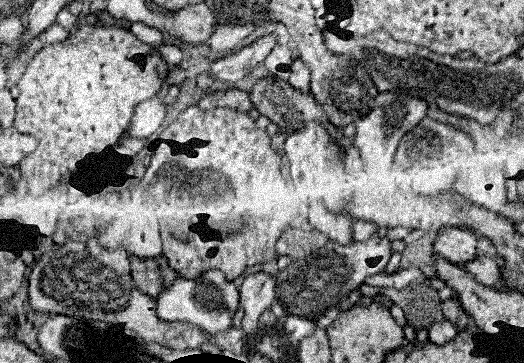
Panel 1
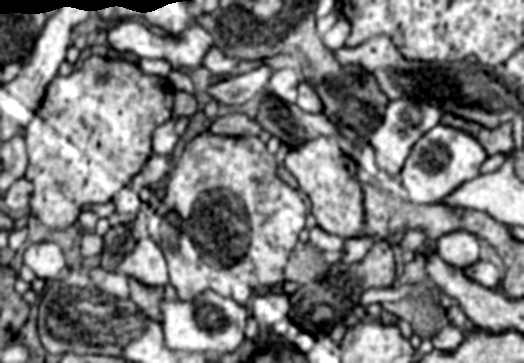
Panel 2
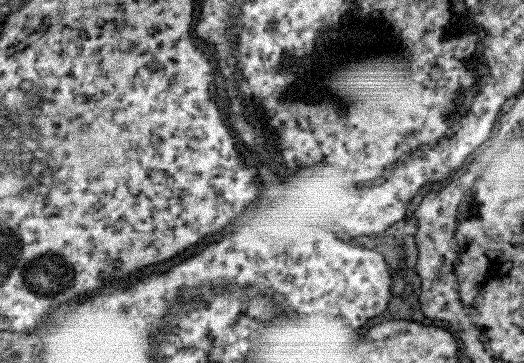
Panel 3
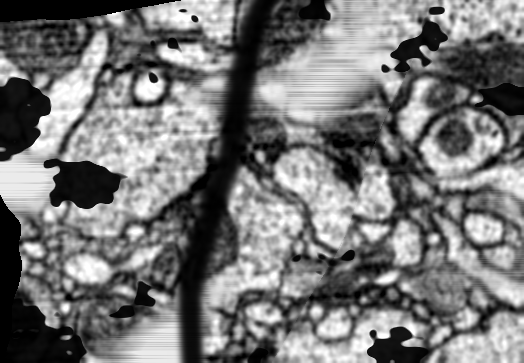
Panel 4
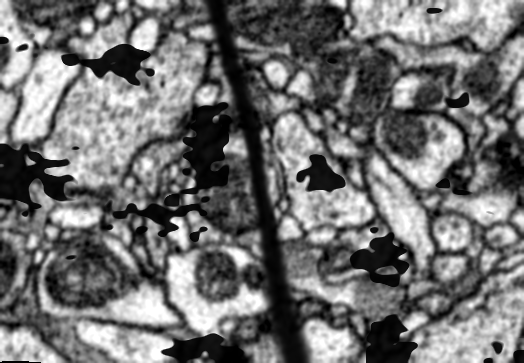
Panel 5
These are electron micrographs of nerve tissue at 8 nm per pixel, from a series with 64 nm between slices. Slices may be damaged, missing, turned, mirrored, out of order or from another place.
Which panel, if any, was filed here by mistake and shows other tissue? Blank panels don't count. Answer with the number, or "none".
3

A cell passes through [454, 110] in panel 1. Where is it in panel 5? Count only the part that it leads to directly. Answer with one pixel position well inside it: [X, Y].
[480, 82]

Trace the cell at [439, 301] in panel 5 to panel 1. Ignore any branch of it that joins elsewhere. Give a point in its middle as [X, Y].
[451, 308]

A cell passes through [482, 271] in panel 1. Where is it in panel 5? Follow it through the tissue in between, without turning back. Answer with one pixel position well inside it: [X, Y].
[449, 269]

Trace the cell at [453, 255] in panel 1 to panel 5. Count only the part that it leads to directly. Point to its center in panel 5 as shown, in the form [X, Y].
[453, 232]

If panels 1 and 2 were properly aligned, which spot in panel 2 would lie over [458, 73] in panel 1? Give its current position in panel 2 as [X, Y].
[463, 80]

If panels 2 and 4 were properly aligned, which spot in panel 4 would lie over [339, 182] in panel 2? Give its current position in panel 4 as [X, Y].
[338, 196]

